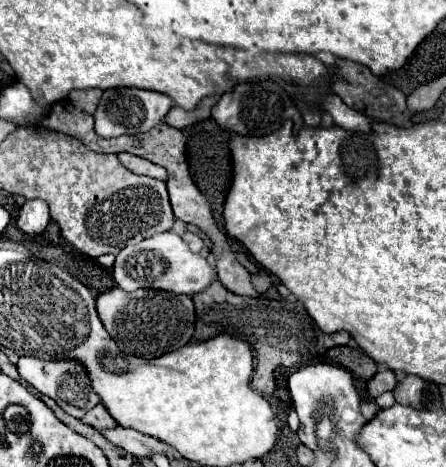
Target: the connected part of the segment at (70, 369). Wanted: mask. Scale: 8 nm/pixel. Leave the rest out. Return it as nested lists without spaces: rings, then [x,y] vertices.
[[[20,357],[18,373],[34,389],[38,389],[44,395],[52,397],[66,413],[70,413],[76,419],[84,417],[86,411],[90,411],[96,403],[100,403],[100,397],[94,393],[94,389],[90,385],[88,371],[86,371],[86,367],[78,359],[52,359],[52,361],[44,361],[44,359],[36,359],[36,357]]]

